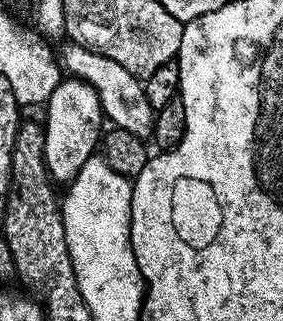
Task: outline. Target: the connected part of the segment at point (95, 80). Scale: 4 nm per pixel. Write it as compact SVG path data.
M70 42L67 43L67 45L66 64L64 60L65 71L69 73L71 77L84 80L87 84L90 84L92 90L94 90L100 98L103 117L105 117L113 127L119 128L120 130L128 130L128 134L136 134L143 138L149 137L149 132L154 128L156 110L148 102L145 83L143 83L139 77L128 74L128 70L124 70L124 66L120 66L120 62L112 62L112 58L104 58L99 52L91 52L90 49L83 48L80 44Z

